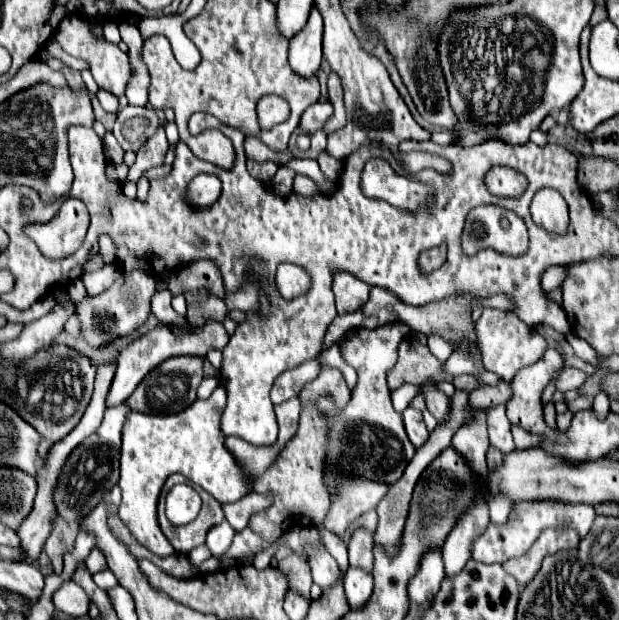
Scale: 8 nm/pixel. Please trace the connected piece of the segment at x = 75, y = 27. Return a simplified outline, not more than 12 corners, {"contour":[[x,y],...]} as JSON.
{"contour":[[66,16],[54,38],[90,62],[100,90],[122,96],[128,54],[96,38],[86,20]]}

